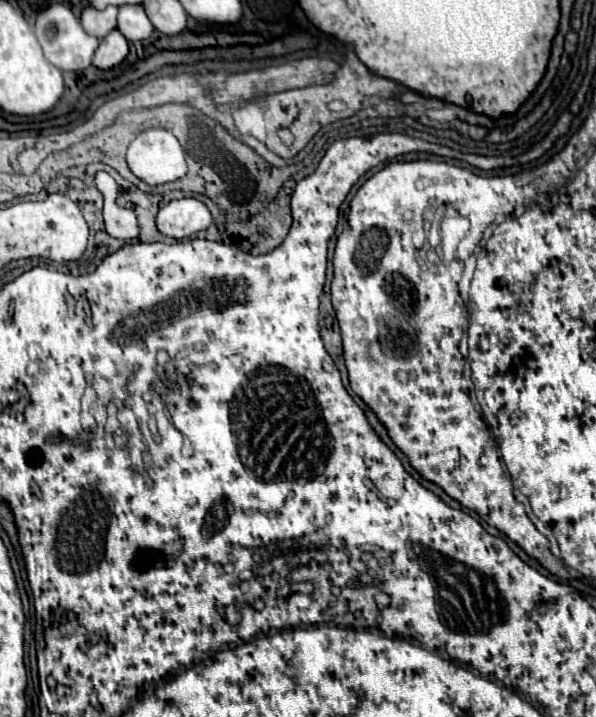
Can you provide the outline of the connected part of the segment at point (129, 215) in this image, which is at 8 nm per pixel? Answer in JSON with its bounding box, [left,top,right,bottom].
[104,203,140,239]

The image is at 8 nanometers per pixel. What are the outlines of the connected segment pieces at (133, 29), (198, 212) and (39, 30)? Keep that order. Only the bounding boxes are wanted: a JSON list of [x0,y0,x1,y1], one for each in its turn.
[[118,5,154,41],[156,199,212,239],[36,5,100,71]]

